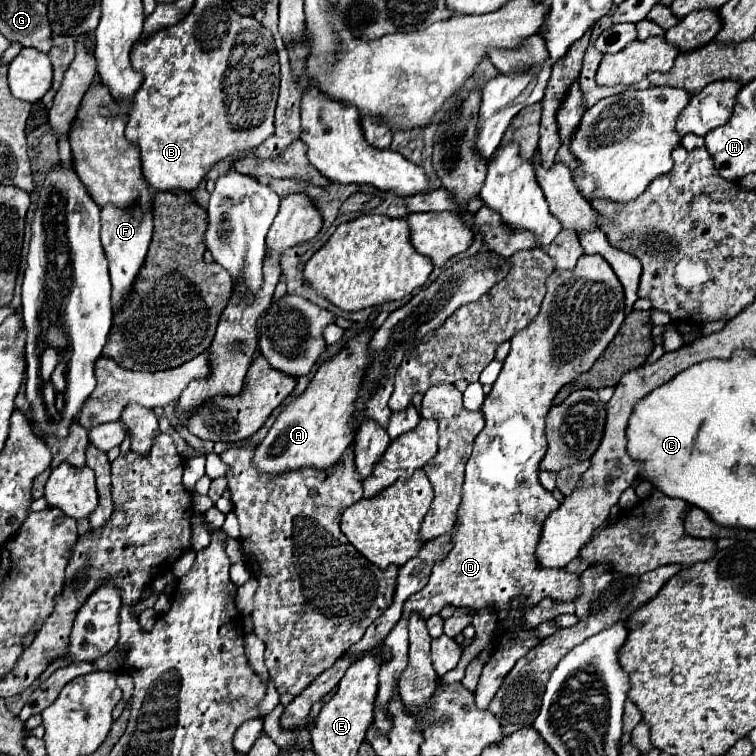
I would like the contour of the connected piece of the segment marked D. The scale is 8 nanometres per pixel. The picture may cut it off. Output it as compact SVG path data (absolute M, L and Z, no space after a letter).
M582 255L572 271L554 271L546 281L546 297L542 301L538 317L522 331L518 331L510 343L512 349L504 361L504 367L498 379L492 385L492 391L486 395L482 413L484 413L484 429L474 439L472 455L466 463L466 481L462 485L462 501L456 511L456 525L452 529L452 549L444 561L438 561L432 567L430 579L424 589L414 593L406 603L400 621L392 627L392 631L382 641L382 649L390 651L390 659L384 659L378 673L378 697L374 703L374 727L376 735L386 735L392 729L392 717L388 713L388 703L394 699L396 683L400 671L408 665L408 617L410 613L418 613L422 619L430 615L438 615L442 607L488 607L494 605L500 615L506 615L510 607L510 599L516 595L526 595L526 607L536 605L542 597L552 597L560 601L572 601L578 595L578 575L566 573L564 569L540 569L534 557L536 543L540 539L544 519L558 509L558 501L546 491L538 481L538 465L546 453L546 435L544 435L544 419L552 405L554 395L570 381L574 381L580 373L588 371L594 361L602 355L608 343L620 329L624 321L624 289L614 275L612 267L600 255Z

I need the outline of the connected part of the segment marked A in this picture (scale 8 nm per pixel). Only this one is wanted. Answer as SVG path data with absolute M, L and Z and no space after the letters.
M368 331L350 339L336 357L316 371L306 391L282 409L264 441L254 451L252 465L260 473L278 475L280 471L296 471L300 467L324 471L338 461L354 437L350 415L354 413L354 401L358 395L356 387L360 387L368 361L368 341Z

